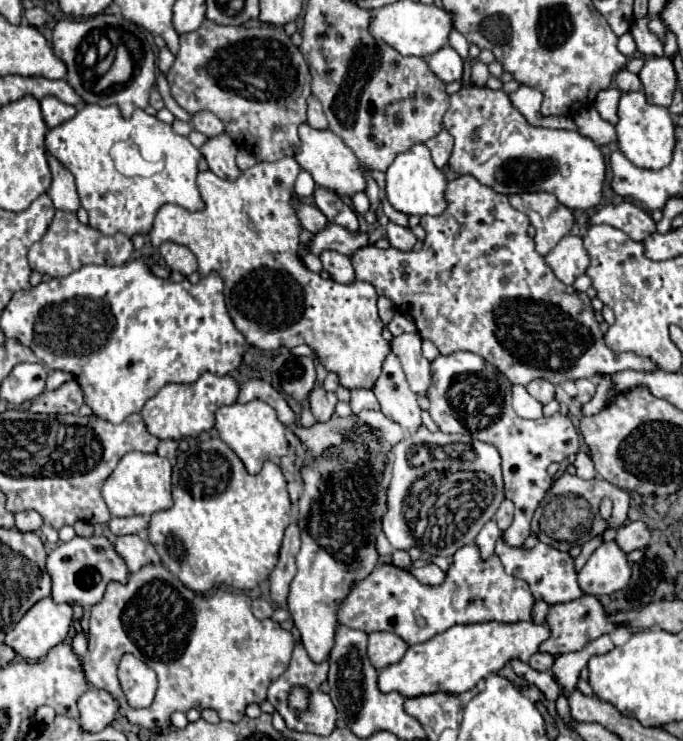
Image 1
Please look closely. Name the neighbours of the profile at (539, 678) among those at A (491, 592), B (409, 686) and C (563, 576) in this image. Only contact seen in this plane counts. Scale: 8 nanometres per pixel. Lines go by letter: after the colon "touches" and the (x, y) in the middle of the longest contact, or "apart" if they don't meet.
A: apart
B: touches (518, 658)
C: apart

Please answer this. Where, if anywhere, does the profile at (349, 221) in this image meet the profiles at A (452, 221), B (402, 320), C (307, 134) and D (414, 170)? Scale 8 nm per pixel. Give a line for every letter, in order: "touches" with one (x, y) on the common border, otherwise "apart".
A: apart
B: apart
C: touches (324, 186)
D: apart

